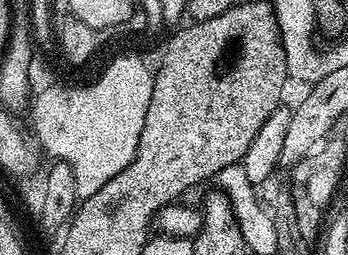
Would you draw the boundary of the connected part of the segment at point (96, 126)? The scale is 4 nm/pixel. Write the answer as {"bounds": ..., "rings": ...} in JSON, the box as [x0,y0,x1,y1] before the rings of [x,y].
{"bounds":[33,56,154,186],"rings":[[[117,56],[105,68],[105,73],[94,84],[86,88],[50,85],[42,91],[43,104],[39,105],[33,118],[38,143],[55,160],[63,160],[74,171],[75,186],[78,184],[99,184],[101,176],[109,172],[115,178],[135,158],[139,146],[139,134],[143,134],[143,118],[151,102],[154,69],[148,68],[137,56]]]}

